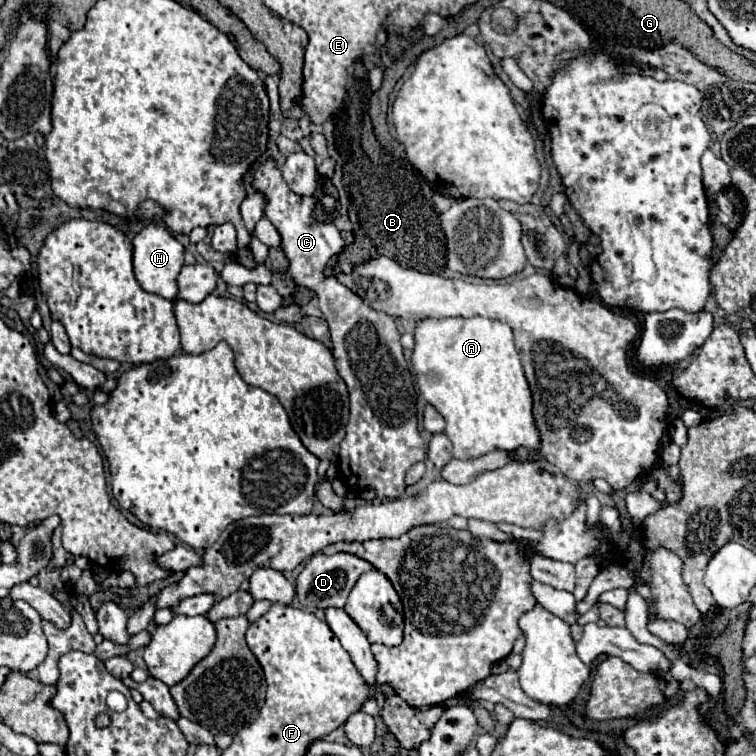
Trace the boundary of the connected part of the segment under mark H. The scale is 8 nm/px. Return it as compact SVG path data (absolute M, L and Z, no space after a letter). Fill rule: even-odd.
M150 221L134 239L134 275L140 287L168 301L176 299L176 279L184 267L184 247L178 243L162 221Z

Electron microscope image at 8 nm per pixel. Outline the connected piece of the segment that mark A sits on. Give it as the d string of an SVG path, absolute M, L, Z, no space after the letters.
M462 317L424 319L424 321L420 321L416 325L414 337L416 337L416 347L414 347L414 353L412 353L412 367L414 367L414 375L416 375L420 393L446 419L444 433L452 441L452 447L454 447L452 455L456 459L476 459L476 457L482 457L482 455L492 453L492 451L518 451L520 447L526 447L528 451L538 451L540 449L540 431L536 431L536 423L534 423L534 415L532 415L532 393L530 393L528 381L524 377L524 371L522 371L520 353L518 353L518 349L514 345L514 333L512 333L512 329L506 323L500 323L496 319L486 319L486 317L470 317L470 319L462 319Z

